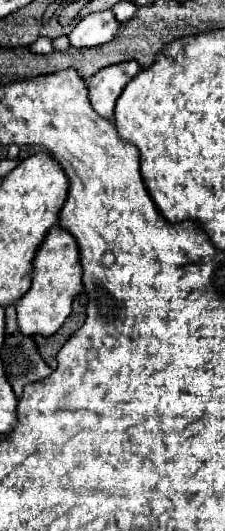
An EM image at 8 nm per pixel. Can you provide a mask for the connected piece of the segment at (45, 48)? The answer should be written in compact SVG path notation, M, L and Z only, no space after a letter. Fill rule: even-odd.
M39 37L29 49L38 54L48 54L53 51L52 40L46 37Z

